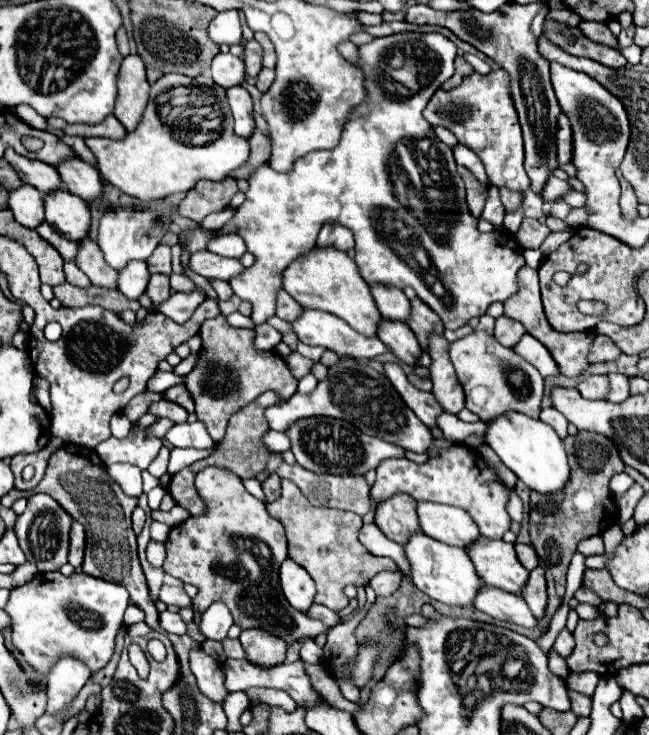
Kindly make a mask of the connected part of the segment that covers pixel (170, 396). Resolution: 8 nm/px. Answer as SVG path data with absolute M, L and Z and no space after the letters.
M172 386L172 388L168 388L166 390L166 400L184 406L188 412L194 412L194 400L192 400L192 396L190 396L186 386Z

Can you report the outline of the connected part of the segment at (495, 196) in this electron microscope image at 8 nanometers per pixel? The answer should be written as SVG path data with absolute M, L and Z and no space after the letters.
M490 186L488 188L488 200L486 200L486 206L484 206L484 212L482 216L492 222L494 226L502 226L502 220L504 220L504 206L500 202L500 194L498 194L498 188L496 186Z

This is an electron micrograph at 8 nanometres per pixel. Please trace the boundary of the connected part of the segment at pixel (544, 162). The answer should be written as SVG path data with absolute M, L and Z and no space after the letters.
M508 2L490 14L484 14L474 8L454 10L454 12L436 12L424 4L416 4L406 10L406 22L420 24L420 26L430 24L430 26L448 28L460 40L464 40L464 42L472 44L476 50L484 52L502 70L508 72L512 102L518 112L518 120L520 120L522 134L524 134L524 150L526 150L524 168L532 180L532 190L538 194L540 194L542 186L546 184L548 176L558 168L556 118L562 114L562 110L556 102L554 90L552 90L552 82L550 82L550 62L540 56L538 36L534 36L530 32L530 24L540 8L542 8L542 2L524 4L524 6Z

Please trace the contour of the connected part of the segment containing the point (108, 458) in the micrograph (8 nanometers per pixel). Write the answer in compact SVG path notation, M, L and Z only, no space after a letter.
M134 422L126 438L108 438L96 448L96 452L104 464L126 462L138 466L140 470L146 470L162 448L160 438L146 436L146 434L148 428L140 428L138 422Z

